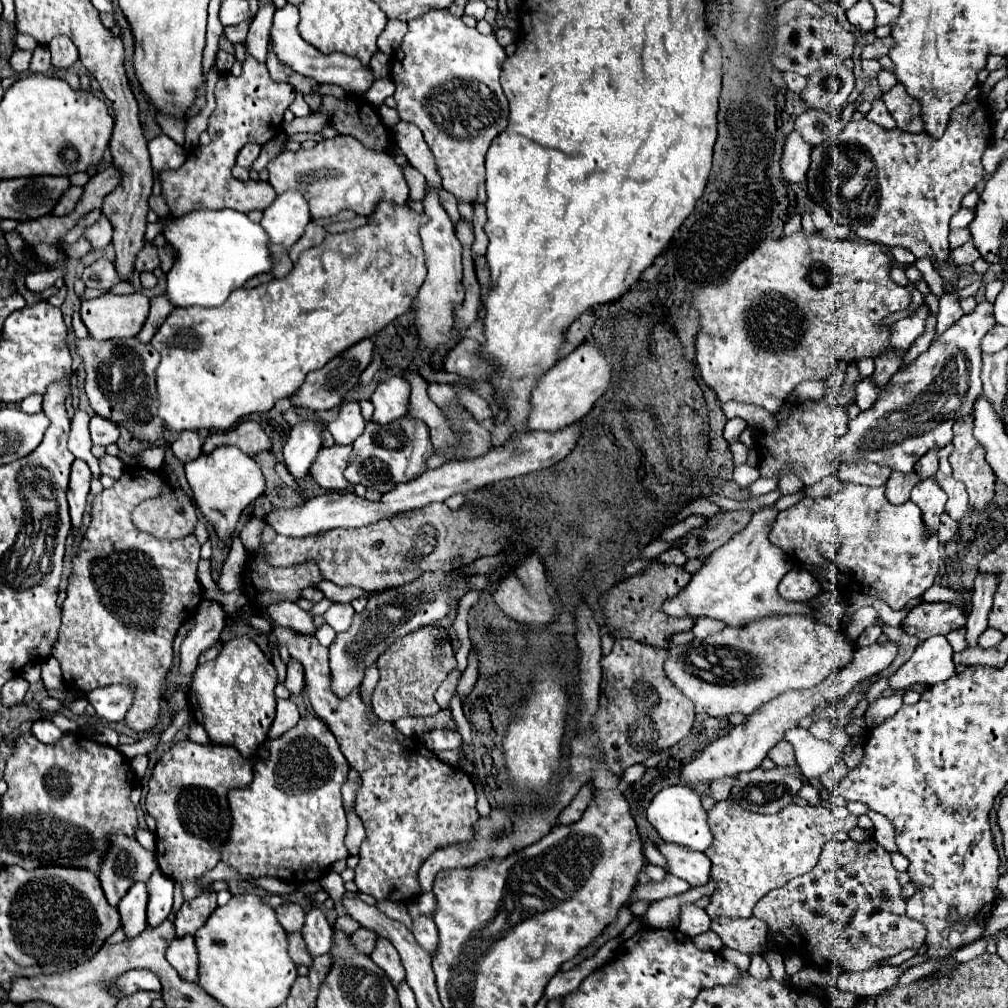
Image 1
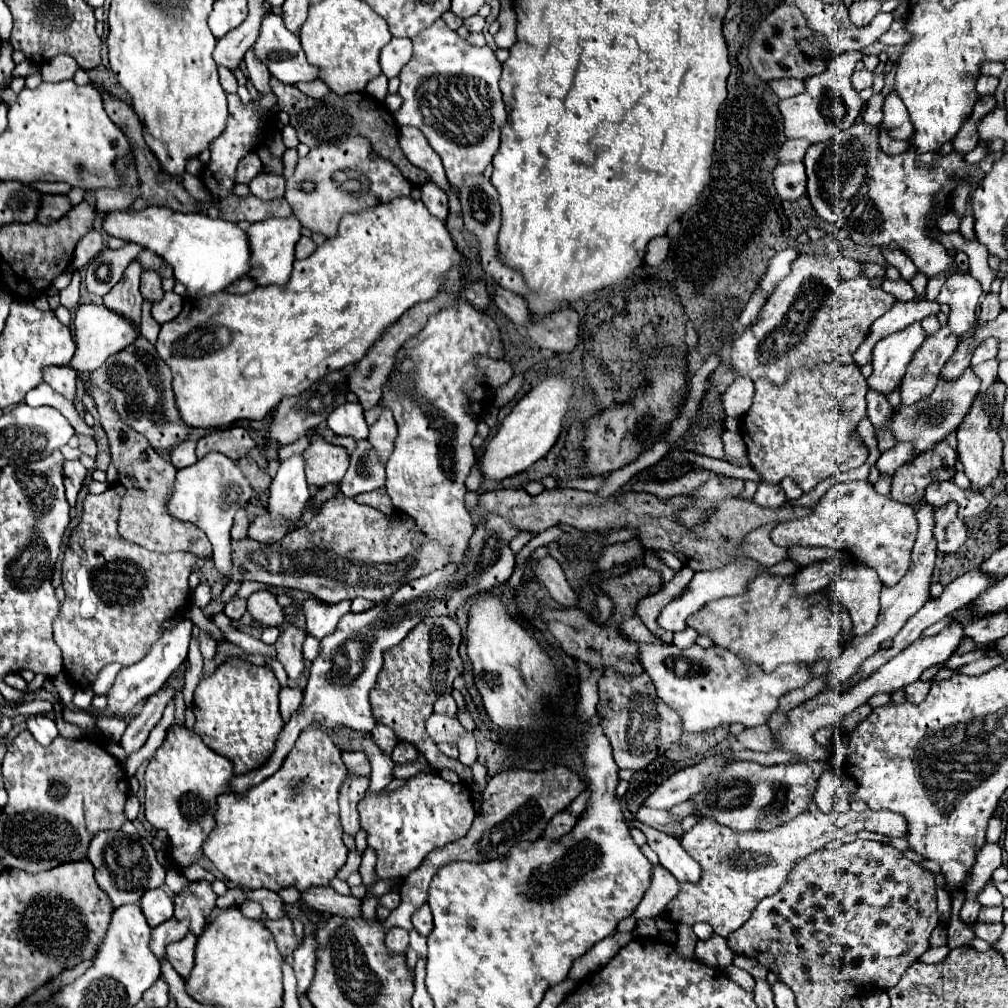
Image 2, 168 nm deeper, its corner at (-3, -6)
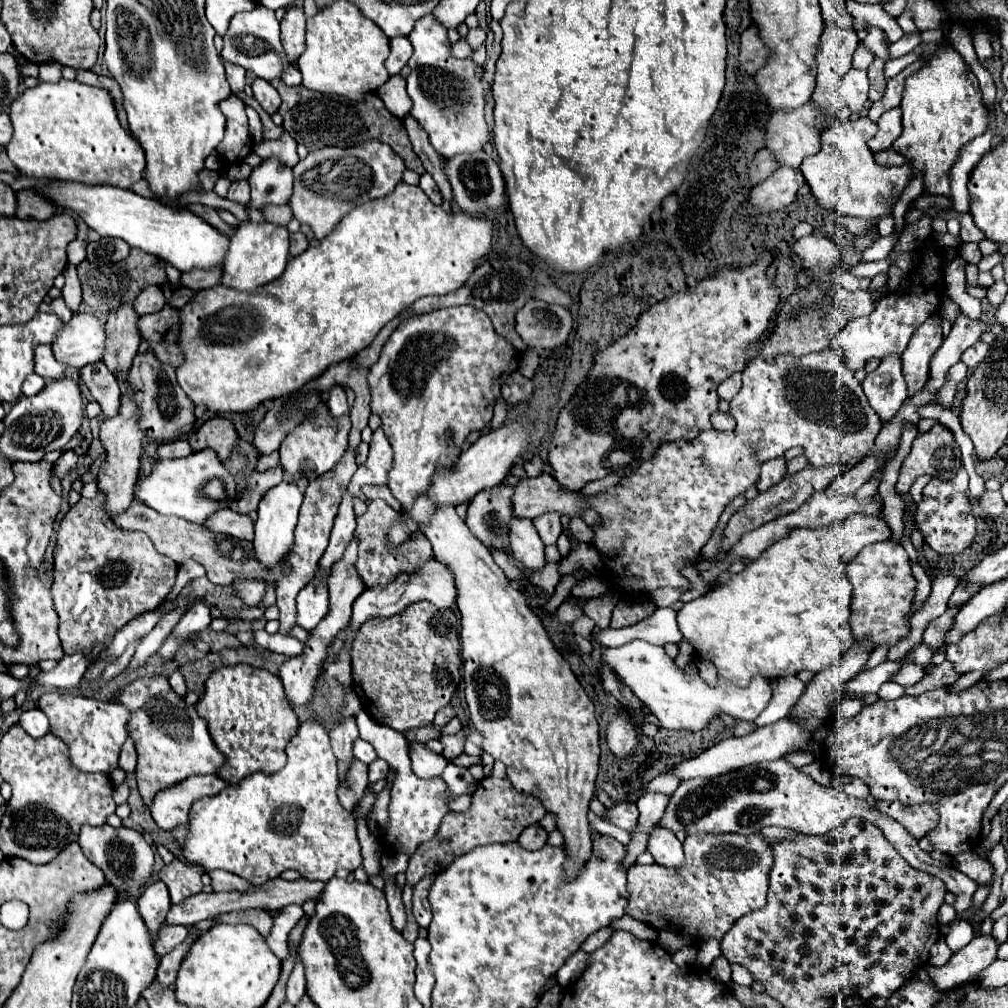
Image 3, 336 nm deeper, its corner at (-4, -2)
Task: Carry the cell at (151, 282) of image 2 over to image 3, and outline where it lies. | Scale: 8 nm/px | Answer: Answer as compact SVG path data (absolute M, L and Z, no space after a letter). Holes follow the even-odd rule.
M145 287L137 295L133 309L141 317L141 315L147 315L147 313L159 313L163 309L163 305L165 305L165 297L163 297L161 289L159 287Z

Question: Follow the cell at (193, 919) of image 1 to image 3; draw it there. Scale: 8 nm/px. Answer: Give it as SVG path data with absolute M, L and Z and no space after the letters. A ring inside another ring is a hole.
M173 859L159 871L159 879L167 885L173 903L181 903L185 897L191 897L201 891L203 867L199 865L185 865L179 859Z

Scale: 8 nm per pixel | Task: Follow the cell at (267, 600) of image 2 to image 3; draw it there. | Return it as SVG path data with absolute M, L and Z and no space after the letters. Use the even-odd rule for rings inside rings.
M235 579L231 585L235 597L239 597L249 607L255 607L265 593L265 581L257 579Z

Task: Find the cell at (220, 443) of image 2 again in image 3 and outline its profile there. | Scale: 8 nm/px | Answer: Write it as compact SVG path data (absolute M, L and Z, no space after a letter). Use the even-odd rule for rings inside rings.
M207 419L195 433L189 435L189 445L193 451L213 449L221 461L225 461L231 453L231 447L237 439L237 431L227 419Z

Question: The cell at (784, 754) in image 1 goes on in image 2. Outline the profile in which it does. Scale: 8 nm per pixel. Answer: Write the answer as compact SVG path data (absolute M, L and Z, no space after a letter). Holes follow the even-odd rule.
M760 725L756 729L744 729L738 737L736 737L746 749L752 749L752 751L764 751L764 753L770 753L770 751L776 751L776 743L774 743L774 737L770 735L770 731L766 731L766 725Z

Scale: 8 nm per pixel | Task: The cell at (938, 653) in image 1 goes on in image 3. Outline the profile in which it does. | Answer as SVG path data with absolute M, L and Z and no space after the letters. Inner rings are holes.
M845 699L845 703L837 703L837 713L841 715L841 717L845 717L845 719L851 719L851 717L855 717L859 711L861 711L861 703L859 701L855 701L855 699Z

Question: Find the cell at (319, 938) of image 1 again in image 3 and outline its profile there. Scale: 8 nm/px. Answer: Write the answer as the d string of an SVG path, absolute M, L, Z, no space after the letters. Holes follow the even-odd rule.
M297 961L293 973L287 981L287 1001L291 1005L297 1005L303 995L305 995L305 975L303 975L303 965Z

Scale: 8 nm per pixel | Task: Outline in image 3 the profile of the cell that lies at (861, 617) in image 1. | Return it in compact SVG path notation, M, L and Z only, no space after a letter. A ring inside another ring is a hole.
M781 677L781 679L771 681L771 689L773 689L773 697L771 697L769 705L753 721L757 727L771 725L771 723L779 721L781 717L787 717L793 703L797 703L797 699L801 697L805 683L797 677Z

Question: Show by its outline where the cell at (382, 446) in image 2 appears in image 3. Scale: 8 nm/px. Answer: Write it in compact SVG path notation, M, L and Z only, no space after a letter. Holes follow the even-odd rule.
M379 427L373 433L373 441L369 445L369 457L351 477L347 491L353 497L359 497L363 485L387 485L387 475L391 471L391 465L393 465L393 451L383 435L383 429Z

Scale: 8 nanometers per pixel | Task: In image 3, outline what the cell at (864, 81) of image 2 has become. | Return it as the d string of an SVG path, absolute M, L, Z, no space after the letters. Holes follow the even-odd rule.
M851 69L839 85L839 95L851 111L859 113L863 109L863 103L869 99L867 73L859 71L859 69Z

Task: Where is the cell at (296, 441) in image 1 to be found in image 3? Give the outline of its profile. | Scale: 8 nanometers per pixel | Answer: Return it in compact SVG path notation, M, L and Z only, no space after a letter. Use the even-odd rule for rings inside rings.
M285 477L279 485L275 485L271 491L267 491L267 495L259 501L259 519L255 521L253 551L255 551L257 563L263 569L273 569L289 553L301 501L303 501L303 493L299 491L299 487L293 483L291 477Z

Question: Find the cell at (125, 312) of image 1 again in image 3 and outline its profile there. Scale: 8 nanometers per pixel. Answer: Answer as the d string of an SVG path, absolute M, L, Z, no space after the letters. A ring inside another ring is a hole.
M81 311L57 333L51 349L59 363L75 369L101 361L105 351L105 325L95 315Z

